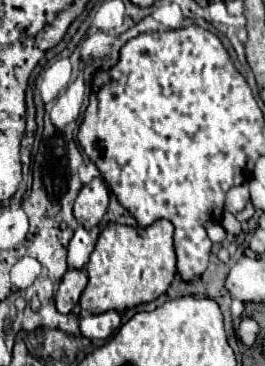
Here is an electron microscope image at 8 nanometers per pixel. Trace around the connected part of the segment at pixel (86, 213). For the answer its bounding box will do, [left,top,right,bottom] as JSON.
[74,176,108,228]

